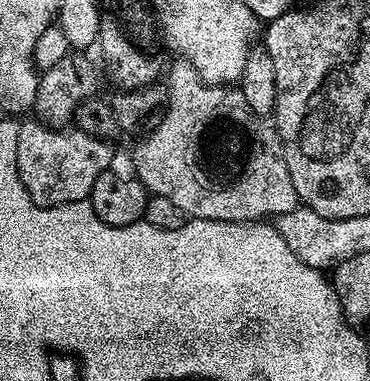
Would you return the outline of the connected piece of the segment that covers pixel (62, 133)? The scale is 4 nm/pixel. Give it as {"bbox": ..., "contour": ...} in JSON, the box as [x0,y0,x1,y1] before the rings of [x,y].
{"bbox":[18,119,112,205],"contour":[[[39,119],[21,120],[18,131],[18,175],[34,200],[42,205],[84,203],[92,196],[94,179],[109,168],[112,148],[102,137],[75,127],[53,127]]]}

